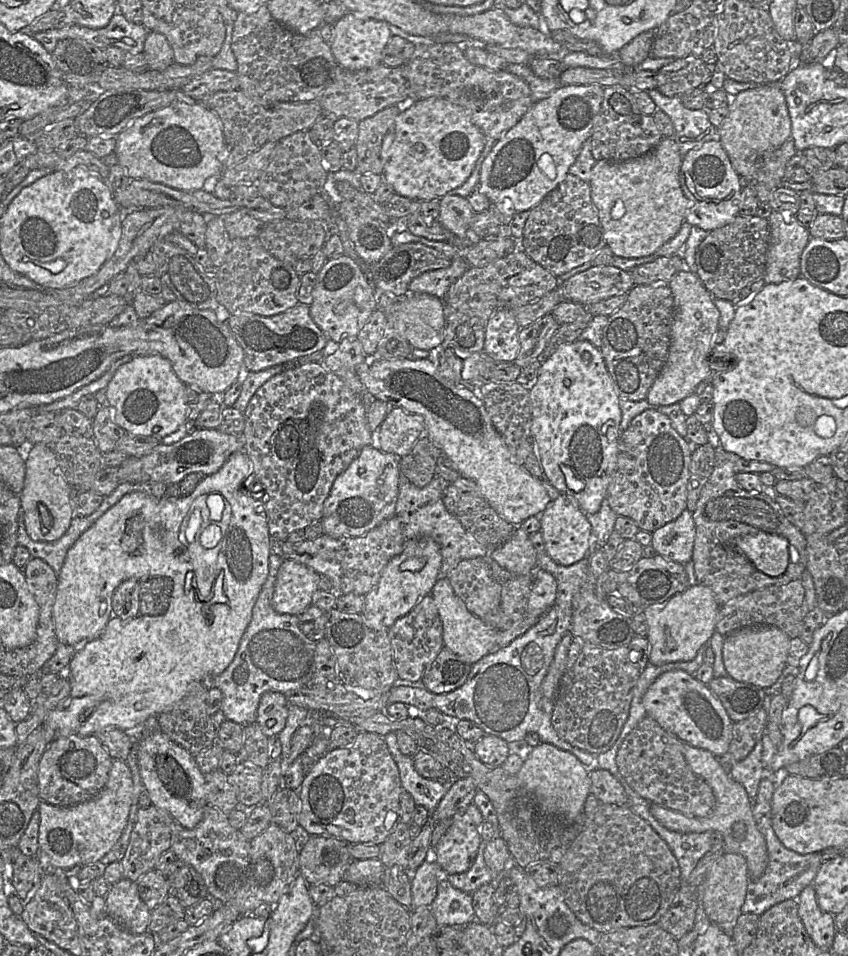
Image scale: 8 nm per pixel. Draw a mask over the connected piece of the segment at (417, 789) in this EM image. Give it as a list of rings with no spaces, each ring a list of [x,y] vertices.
[[[395,732],[387,733],[384,739],[397,765],[402,788],[411,794],[415,805],[421,805],[431,813],[445,795],[448,785],[441,780],[431,780],[419,775],[414,768],[412,756],[404,755],[399,750]]]

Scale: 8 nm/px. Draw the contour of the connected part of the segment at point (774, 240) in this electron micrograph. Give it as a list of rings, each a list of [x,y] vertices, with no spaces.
[[[772,211],[768,218],[770,243],[763,279],[766,284],[801,276],[801,255],[811,235],[795,216]]]

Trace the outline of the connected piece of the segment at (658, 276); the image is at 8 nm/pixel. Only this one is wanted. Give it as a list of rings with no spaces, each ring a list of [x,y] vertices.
[[[681,253],[659,257],[652,262],[636,266],[630,273],[635,285],[651,285],[669,283],[676,273],[685,269],[685,261]]]

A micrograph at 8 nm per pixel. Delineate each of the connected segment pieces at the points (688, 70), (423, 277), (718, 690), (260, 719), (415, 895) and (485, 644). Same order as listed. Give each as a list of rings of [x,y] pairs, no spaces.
[[[700,56],[675,59],[656,72],[657,89],[667,97],[683,94],[701,87],[706,78],[706,63]]]
[[[408,231],[394,232],[390,241],[392,246],[419,242],[443,253],[451,261],[446,268],[427,271],[414,278],[408,286],[408,293],[426,293],[443,300],[451,284],[470,268],[463,253],[449,242],[429,240]]]
[[[729,675],[714,677],[707,685],[733,722],[755,714],[763,706],[766,696],[763,688],[737,681]]]
[[[265,692],[259,701],[256,722],[267,737],[278,735],[285,727],[290,705],[283,693]]]
[[[431,847],[425,861],[411,873],[412,910],[429,908],[437,895],[439,880],[437,878],[435,851]]]
[[[439,577],[430,594],[442,621],[444,647],[471,665],[498,648],[497,632],[499,630],[485,623],[467,609],[465,603],[453,591],[447,577]]]

